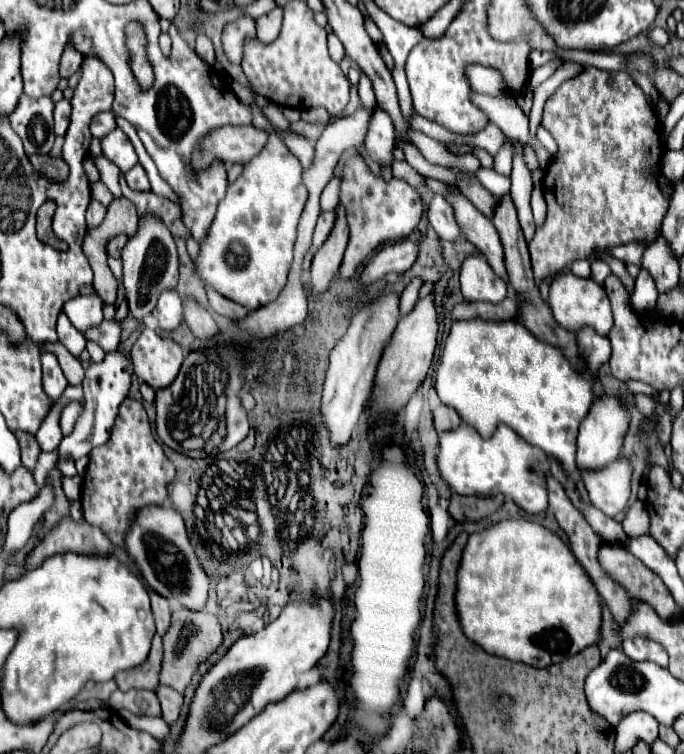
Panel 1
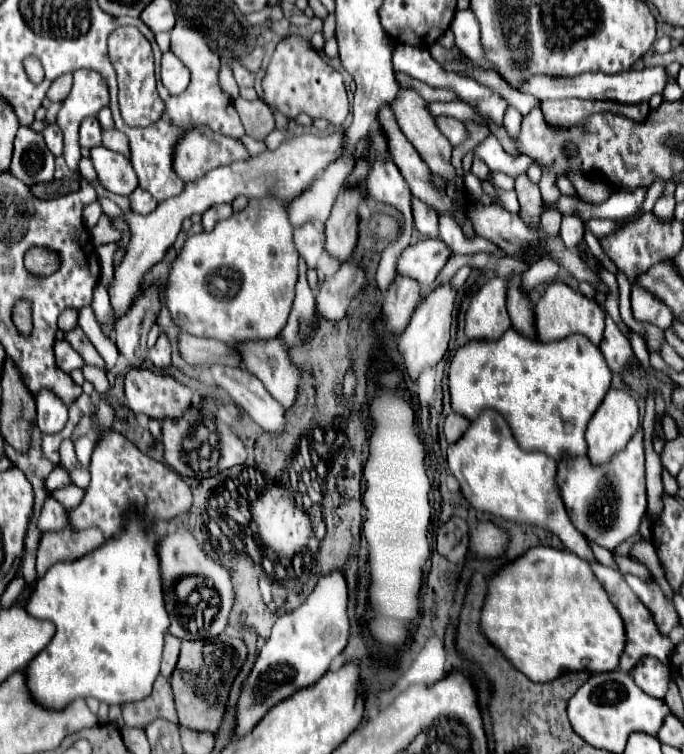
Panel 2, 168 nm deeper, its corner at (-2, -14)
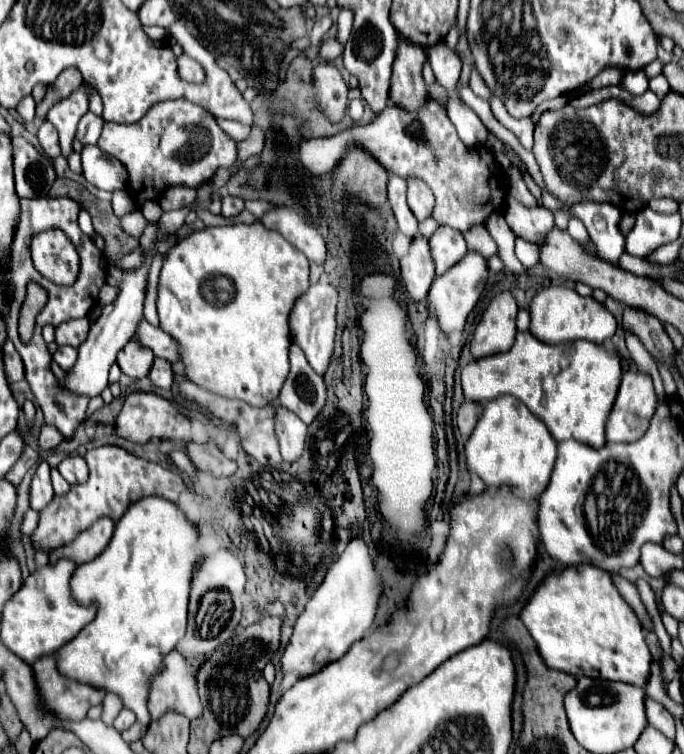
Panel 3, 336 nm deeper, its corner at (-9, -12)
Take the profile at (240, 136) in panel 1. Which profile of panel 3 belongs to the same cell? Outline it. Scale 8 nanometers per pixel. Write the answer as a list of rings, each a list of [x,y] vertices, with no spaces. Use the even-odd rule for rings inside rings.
[[[185,99],[159,101],[131,125],[107,121],[97,145],[127,167],[127,193],[137,205],[143,205],[149,197],[159,197],[171,185],[197,189],[221,167],[233,167],[237,161],[237,143],[217,125],[209,111]]]

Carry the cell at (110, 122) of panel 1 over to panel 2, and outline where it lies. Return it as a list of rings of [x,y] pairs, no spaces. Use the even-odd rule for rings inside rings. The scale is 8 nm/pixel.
[[[86,117],[80,123],[80,145],[90,149],[90,147],[98,147],[102,143],[102,129],[96,117]]]

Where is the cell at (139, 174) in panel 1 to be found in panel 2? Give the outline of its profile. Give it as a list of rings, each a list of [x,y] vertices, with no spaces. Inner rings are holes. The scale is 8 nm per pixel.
[[[140,187],[130,195],[130,207],[136,213],[148,215],[148,213],[152,213],[156,209],[156,205],[158,205],[158,201],[148,191],[142,191]]]

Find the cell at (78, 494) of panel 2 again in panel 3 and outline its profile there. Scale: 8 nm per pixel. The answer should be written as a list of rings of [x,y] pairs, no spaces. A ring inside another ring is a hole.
[[[51,469],[51,481],[53,481],[53,489],[55,489],[55,495],[63,495],[71,489],[71,485],[59,475],[57,469]]]

